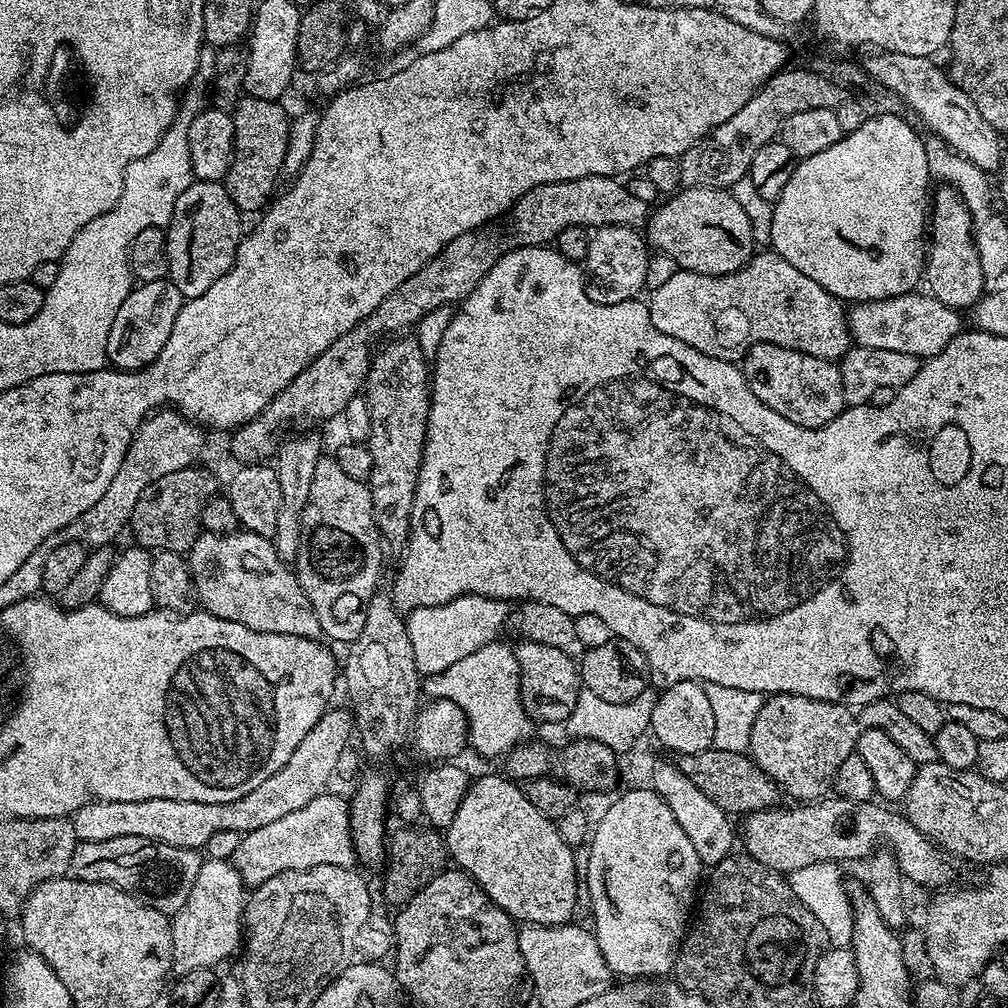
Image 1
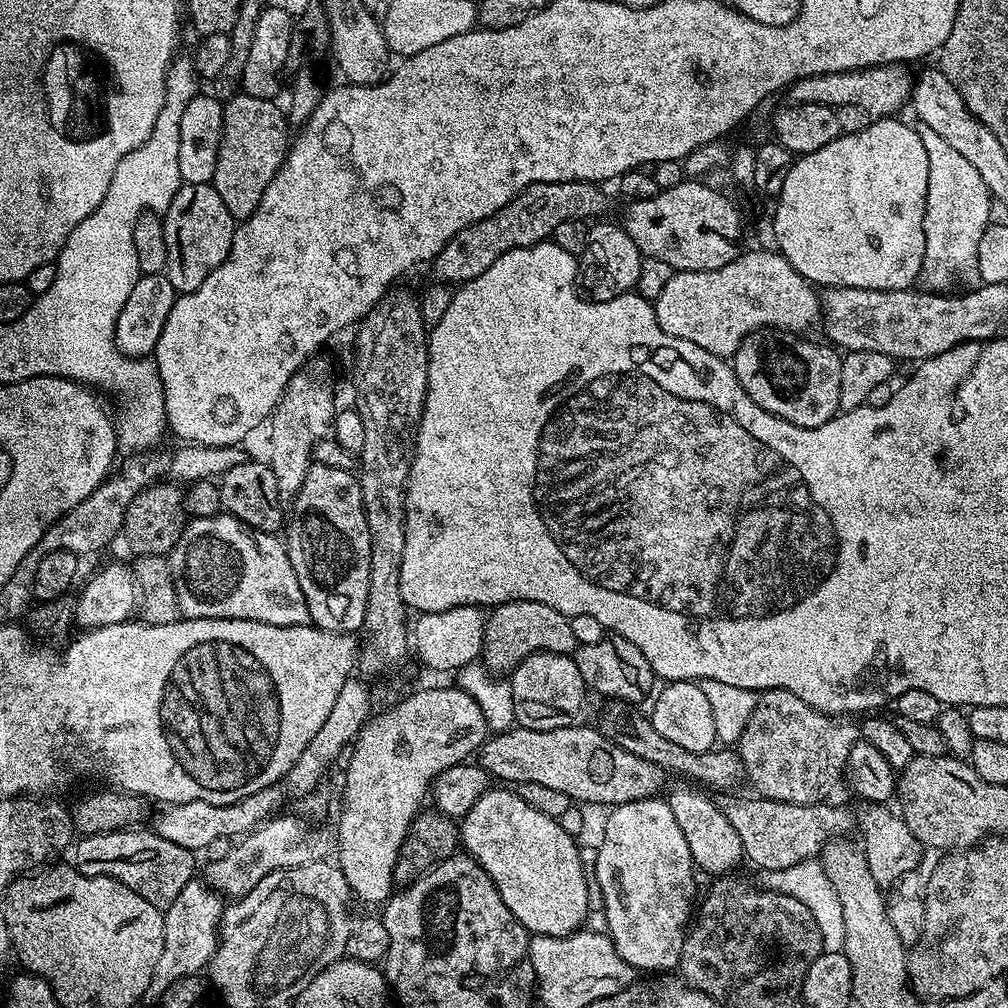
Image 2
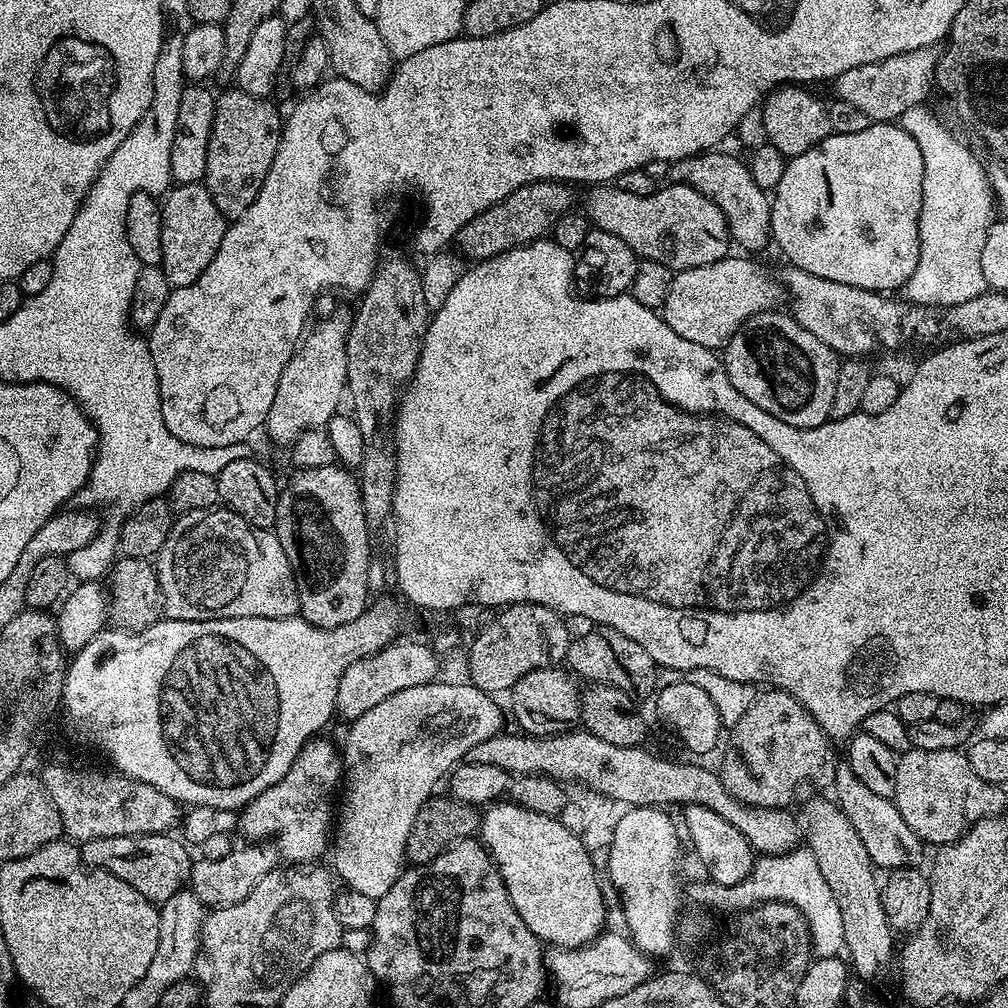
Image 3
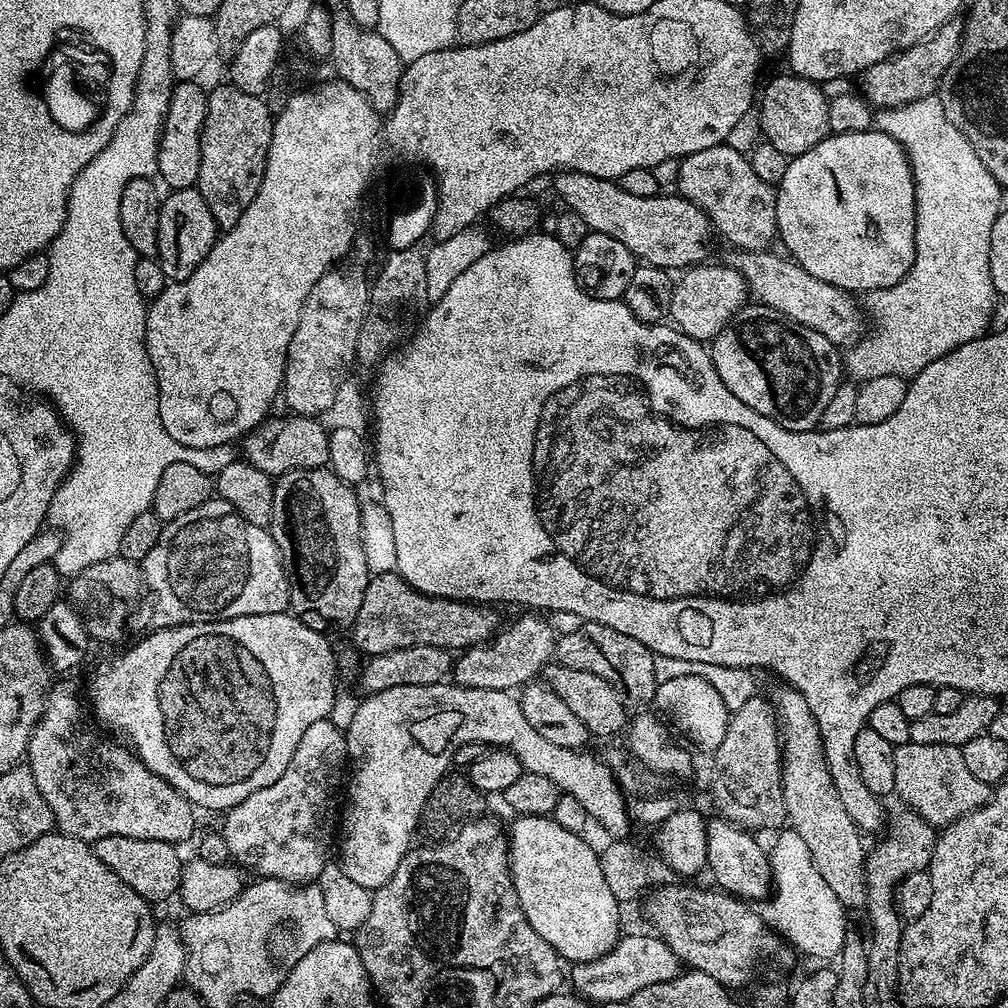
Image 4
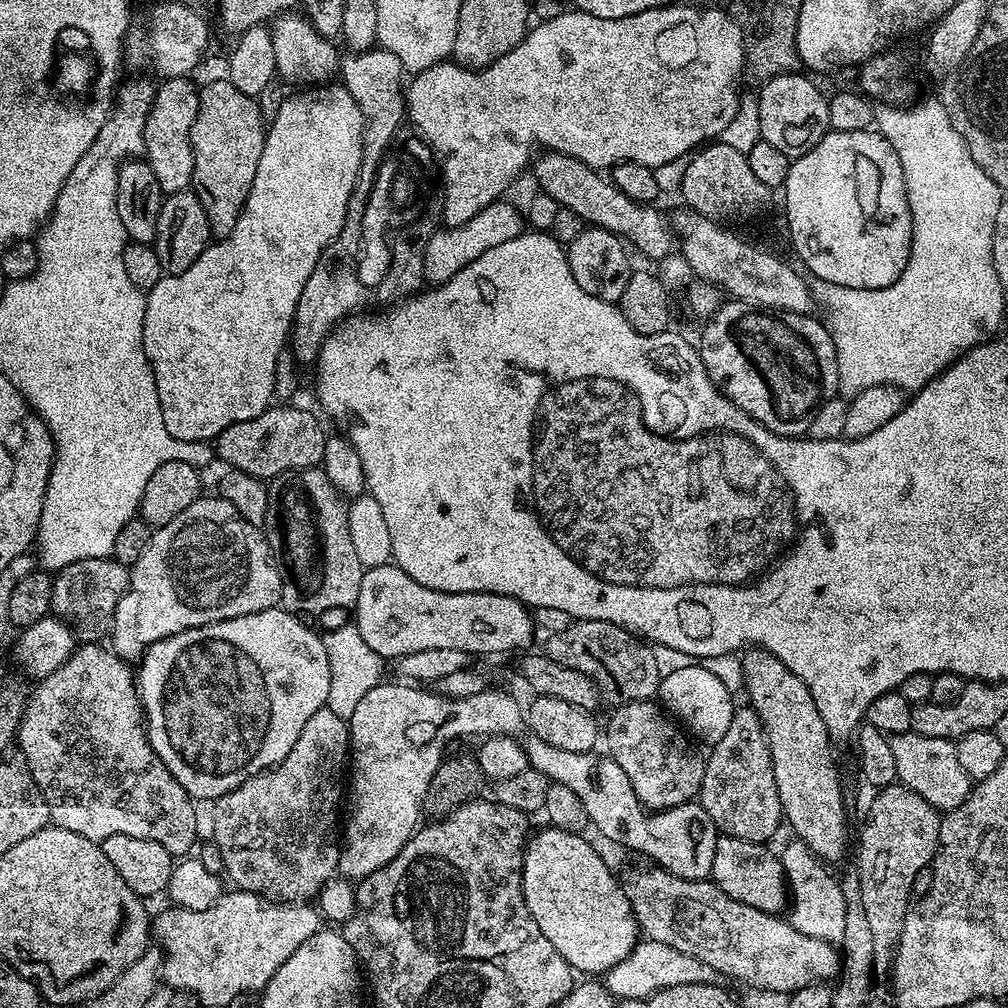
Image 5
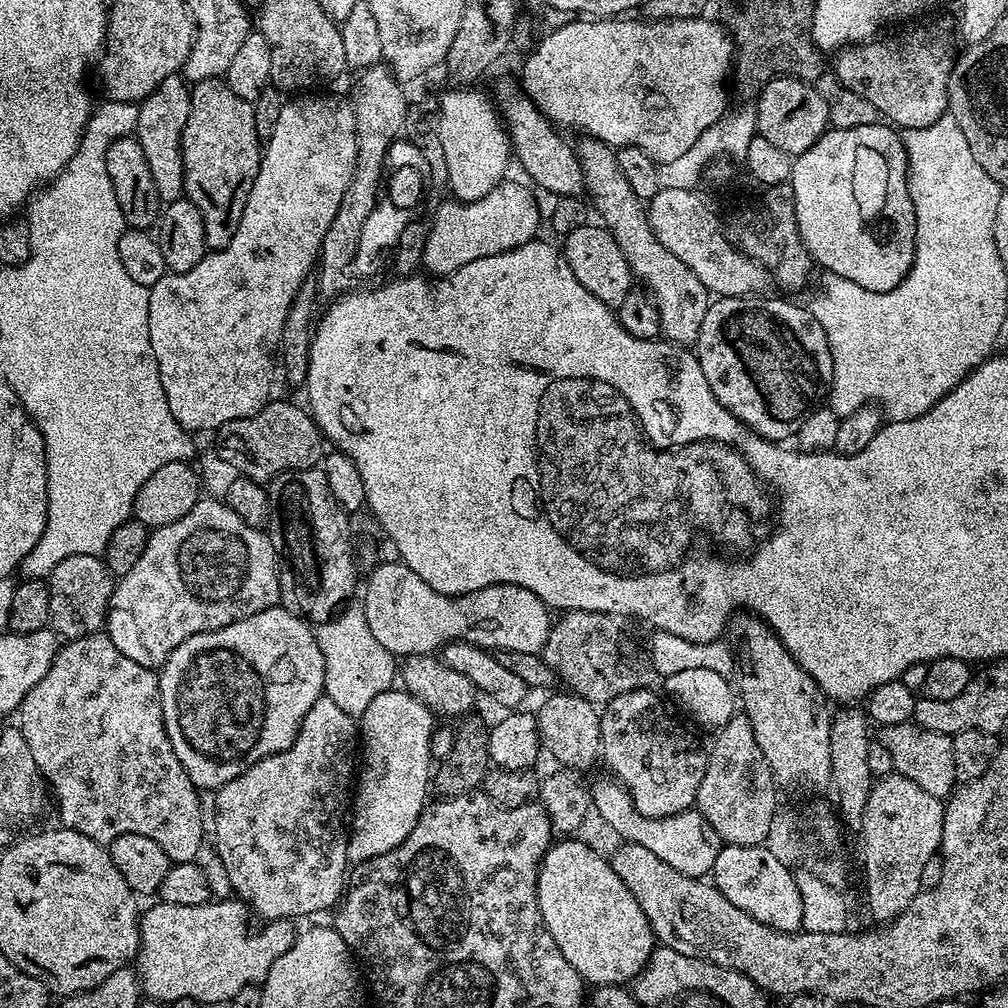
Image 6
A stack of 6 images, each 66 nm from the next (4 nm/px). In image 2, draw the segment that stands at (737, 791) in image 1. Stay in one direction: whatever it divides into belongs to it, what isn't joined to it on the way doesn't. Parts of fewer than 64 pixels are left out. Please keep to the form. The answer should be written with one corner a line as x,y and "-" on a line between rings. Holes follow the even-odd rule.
612,702
608,709
604,712
604,724
602,723
602,731
618,746
622,746
622,750
626,750
630,754
640,756
646,762
650,762
654,766
658,766
666,774
672,772
676,778
685,778
687,781
695,782
697,785
709,784
712,788
724,788
720,790
736,790
736,788
745,779
744,763
740,760
739,751
733,750
728,746
713,747
710,752
695,752
694,750
685,750
683,746
677,746
674,742
670,742
664,735
658,734
658,730
654,730
651,719
643,711
628,713
623,703

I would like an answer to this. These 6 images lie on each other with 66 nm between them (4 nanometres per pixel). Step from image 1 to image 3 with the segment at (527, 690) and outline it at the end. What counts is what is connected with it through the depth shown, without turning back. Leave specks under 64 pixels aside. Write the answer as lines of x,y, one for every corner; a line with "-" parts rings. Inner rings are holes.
560,666
535,668
530,670
530,674
518,678
510,690
510,697
512,716
520,723
519,731
530,736
556,736
559,732
573,731
581,723
581,693
578,688
576,692
575,683
577,681

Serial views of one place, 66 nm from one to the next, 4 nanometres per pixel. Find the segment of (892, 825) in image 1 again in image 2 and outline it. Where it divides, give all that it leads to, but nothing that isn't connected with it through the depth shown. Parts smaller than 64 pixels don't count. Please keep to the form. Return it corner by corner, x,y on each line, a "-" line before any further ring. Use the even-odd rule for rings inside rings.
740,794
721,795
724,797
719,797
719,806
742,842
747,863
757,864
764,872
785,870
800,862
815,860
828,841
847,837
848,831
854,828
854,812
839,808
833,802
791,804
736,795

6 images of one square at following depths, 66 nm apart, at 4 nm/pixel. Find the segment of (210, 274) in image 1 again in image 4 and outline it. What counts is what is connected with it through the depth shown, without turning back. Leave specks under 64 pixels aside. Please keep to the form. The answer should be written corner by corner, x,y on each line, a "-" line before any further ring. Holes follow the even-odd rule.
178,188
167,194
169,196
165,195
160,205
156,256
165,281
175,282
190,278
190,274
202,266
202,258
210,254
217,242
218,229
199,188

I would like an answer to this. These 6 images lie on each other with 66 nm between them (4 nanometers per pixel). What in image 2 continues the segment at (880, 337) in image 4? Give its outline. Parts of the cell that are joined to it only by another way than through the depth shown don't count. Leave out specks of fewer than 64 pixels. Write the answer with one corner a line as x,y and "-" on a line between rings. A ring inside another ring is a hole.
921,127
919,134
922,146
926,146
926,158
930,158
930,182
924,215
926,254
922,280
923,283
928,283
925,285
932,290
951,289
948,287
956,279
968,286
977,279
976,255
982,234
993,219
994,199
978,171
974,170
974,167
970,166
941,135
926,127

